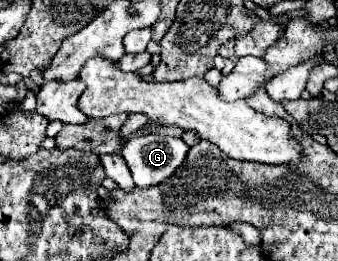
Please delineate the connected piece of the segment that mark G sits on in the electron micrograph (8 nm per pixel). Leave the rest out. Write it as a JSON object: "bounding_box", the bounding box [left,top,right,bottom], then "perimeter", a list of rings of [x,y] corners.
{"bounding_box":[121,135,189,187],"perimeter":[[[145,135],[131,137],[121,157],[127,161],[137,187],[153,187],[169,179],[187,159],[189,145],[183,139]]]}

